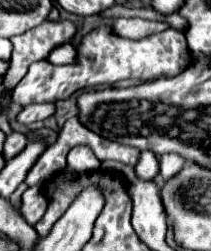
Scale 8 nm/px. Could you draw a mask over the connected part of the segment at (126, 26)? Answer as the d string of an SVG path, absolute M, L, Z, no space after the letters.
M116 19L112 23L114 33L118 33L120 37L128 37L128 39L140 39L146 37L150 33L158 33L162 29L166 29L166 23L158 23L158 21L146 21L146 19Z

